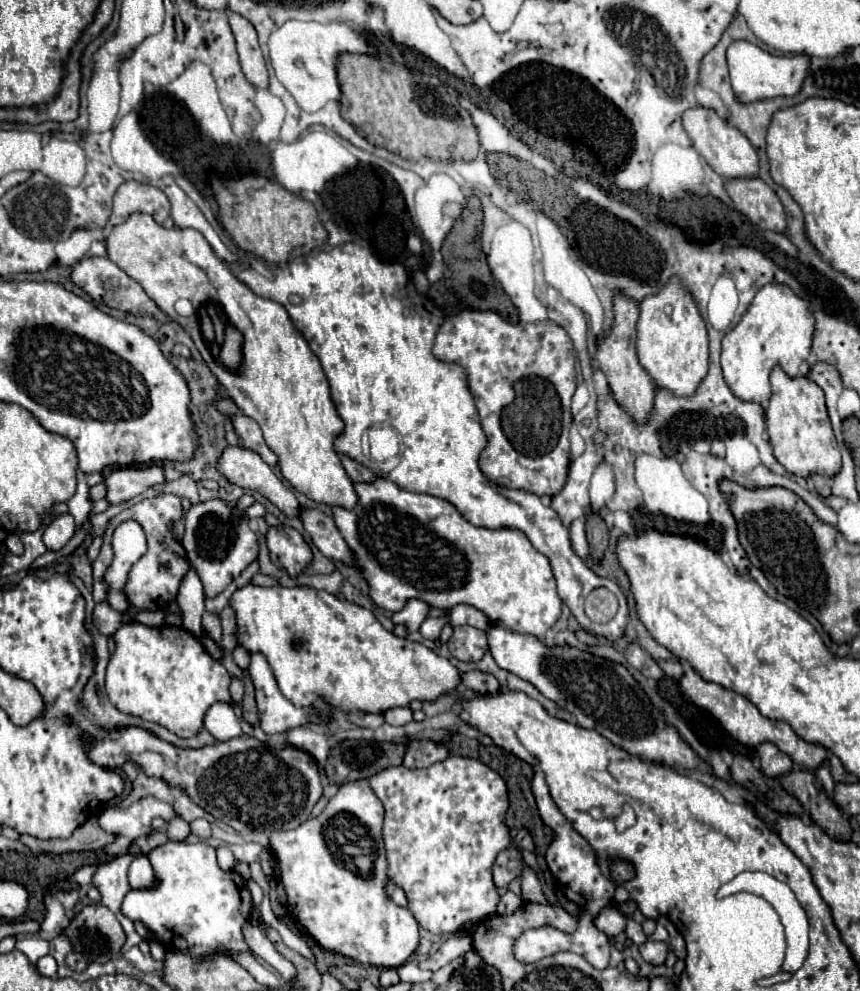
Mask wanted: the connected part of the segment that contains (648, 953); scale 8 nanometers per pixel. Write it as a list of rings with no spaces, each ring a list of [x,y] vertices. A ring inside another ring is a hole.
[[[646,941],[640,947],[640,953],[650,965],[662,965],[666,955],[668,955],[668,945],[660,943],[660,941]]]

